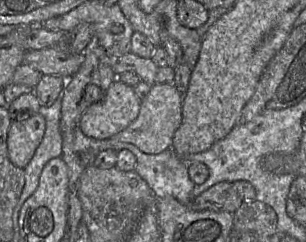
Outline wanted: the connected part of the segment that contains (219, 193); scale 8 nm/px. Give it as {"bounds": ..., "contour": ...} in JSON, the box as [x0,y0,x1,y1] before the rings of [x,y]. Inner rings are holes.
{"bounds":[189,182,243,212],"contour":[[[219,182],[199,196],[194,197],[189,208],[195,211],[213,210],[235,212],[243,200],[231,182]]]}

